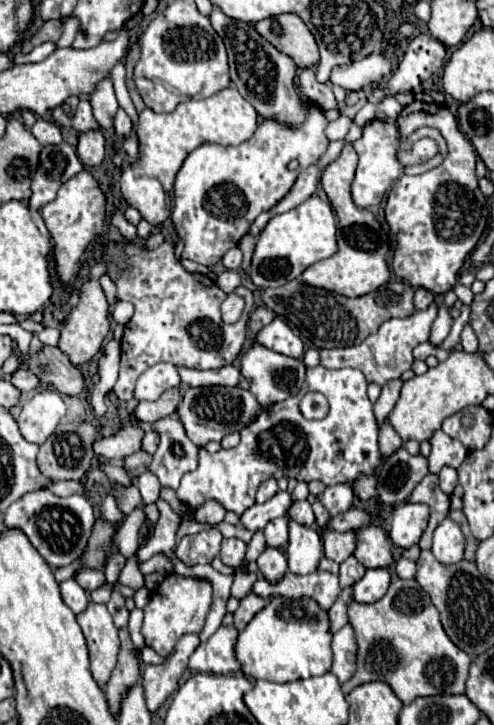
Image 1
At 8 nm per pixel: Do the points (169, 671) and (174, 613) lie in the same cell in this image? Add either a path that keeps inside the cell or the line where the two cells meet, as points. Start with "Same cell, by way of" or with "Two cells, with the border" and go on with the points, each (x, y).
Two cells, with the border (164, 658), (167, 658), (174, 651), (175, 645), (186, 634), (198, 634)

